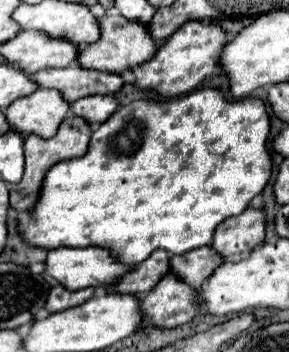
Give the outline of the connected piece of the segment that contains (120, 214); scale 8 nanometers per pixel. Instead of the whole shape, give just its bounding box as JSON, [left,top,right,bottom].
[20,87,272,265]

